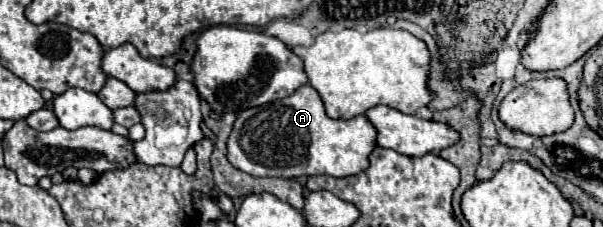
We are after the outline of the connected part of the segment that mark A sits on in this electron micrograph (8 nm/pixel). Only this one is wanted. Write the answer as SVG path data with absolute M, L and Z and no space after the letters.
M303 85L285 99L241 111L227 139L227 159L255 177L349 177L369 167L369 153L375 147L377 129L369 125L365 115L349 121L331 119L325 113L321 95L311 85Z

